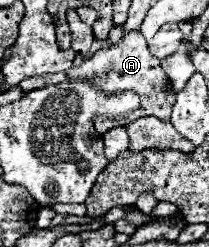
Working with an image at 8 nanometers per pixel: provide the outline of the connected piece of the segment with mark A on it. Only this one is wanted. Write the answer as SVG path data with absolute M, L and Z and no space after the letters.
M140 30L126 32L120 42L102 46L92 58L84 60L80 66L70 68L68 72L24 78L18 84L18 88L22 90L22 94L28 94L30 90L44 88L48 84L60 84L60 82L66 82L66 80L68 82L72 82L72 80L94 82L94 86L98 86L98 90L102 90L104 94L118 94L120 90L132 90L140 96L140 106L132 112L120 114L118 118L106 118L106 116L94 118L94 128L100 134L106 134L108 130L112 130L116 126L126 126L126 124L130 124L130 122L134 122L142 116L156 116L160 120L170 120L170 112L172 112L172 106L176 101L176 95L170 90L169 79L162 71L161 61L150 53L146 38L140 34Z

